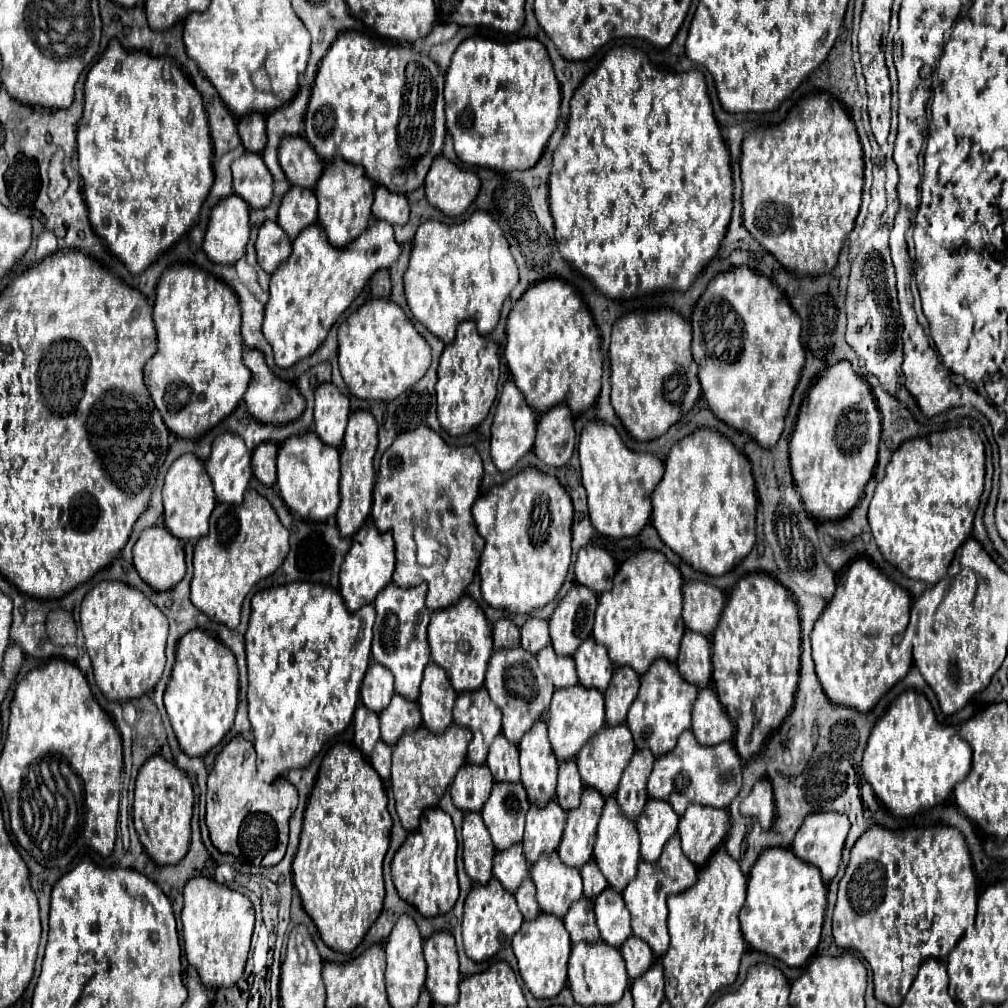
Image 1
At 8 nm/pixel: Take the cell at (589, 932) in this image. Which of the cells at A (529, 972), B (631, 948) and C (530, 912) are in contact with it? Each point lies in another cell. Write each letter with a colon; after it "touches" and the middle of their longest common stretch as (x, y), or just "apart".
A: touches (567, 932)
B: apart
C: apart

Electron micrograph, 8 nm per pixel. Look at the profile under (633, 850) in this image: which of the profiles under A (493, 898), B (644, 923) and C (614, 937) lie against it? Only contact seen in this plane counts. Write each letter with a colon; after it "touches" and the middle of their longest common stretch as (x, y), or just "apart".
A: apart
B: touches (634, 877)
C: touches (614, 889)

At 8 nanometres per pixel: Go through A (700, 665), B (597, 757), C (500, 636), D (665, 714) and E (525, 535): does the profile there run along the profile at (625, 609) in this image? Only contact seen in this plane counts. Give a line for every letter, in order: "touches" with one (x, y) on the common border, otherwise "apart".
A: touches (679, 645)
B: apart
C: apart
D: touches (655, 660)
E: apart

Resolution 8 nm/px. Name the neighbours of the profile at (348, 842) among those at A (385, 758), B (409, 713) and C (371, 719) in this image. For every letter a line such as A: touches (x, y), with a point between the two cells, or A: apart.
A: touches (375, 770)
B: apart
C: touches (359, 751)

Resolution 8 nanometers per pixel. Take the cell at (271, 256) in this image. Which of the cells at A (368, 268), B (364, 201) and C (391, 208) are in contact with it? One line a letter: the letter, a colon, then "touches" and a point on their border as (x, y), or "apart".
A: touches (286, 259)
B: apart
C: apart

